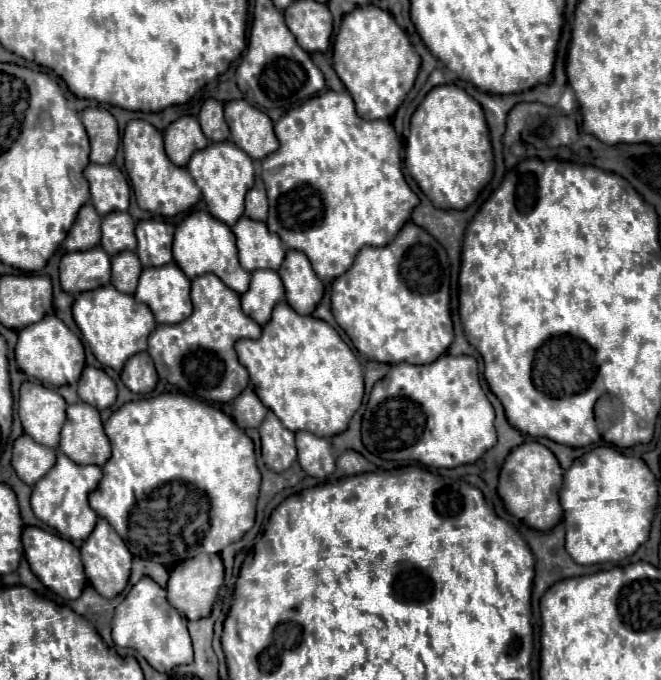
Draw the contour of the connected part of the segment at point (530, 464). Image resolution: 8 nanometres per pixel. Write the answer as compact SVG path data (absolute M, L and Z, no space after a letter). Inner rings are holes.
M536 441L522 443L516 449L512 449L508 459L504 461L504 467L500 471L498 493L506 509L514 517L526 521L536 531L550 531L562 519L562 507L558 499L562 487L562 475L564 469L560 467L556 455L548 447Z

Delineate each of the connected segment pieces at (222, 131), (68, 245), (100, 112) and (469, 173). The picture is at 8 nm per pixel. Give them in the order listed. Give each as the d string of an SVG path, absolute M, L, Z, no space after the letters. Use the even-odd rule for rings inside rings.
M216 99L204 101L198 119L200 119L200 125L202 125L204 135L210 141L220 143L220 141L228 141L230 139L228 125L224 121L224 105L220 101L216 101Z
M86 203L80 213L76 223L72 225L66 241L64 241L64 249L66 251L88 251L92 247L96 247L100 243L100 215L98 211Z
M86 107L82 113L82 123L90 137L90 161L92 163L112 163L118 151L120 135L114 115L102 107Z
M456 85L434 87L412 115L404 163L410 177L438 209L466 209L494 173L490 131L480 103Z

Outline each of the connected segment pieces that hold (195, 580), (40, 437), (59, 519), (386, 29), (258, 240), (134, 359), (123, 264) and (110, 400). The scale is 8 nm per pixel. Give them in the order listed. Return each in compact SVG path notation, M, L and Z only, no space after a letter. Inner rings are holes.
M196 555L176 565L174 571L170 573L170 581L166 587L168 603L172 603L172 607L176 607L178 613L190 621L208 617L212 613L212 605L216 603L218 589L222 587L222 583L224 583L224 565L220 555Z
M22 383L18 415L26 435L40 445L58 447L60 431L66 421L66 401L56 391L40 383Z
M58 453L56 465L48 471L48 475L44 475L34 485L34 491L32 491L34 515L48 527L62 533L62 537L70 541L84 541L92 533L92 527L96 527L96 521L98 521L96 511L88 507L88 495L96 491L96 483L100 483L100 475L102 475L100 467L94 467L94 465L82 467L70 461L64 453Z
M368 5L368 7L356 7L356 11L348 13L342 19L340 31L334 39L334 69L342 79L342 83L346 85L348 93L352 95L356 103L356 113L362 119L390 119L394 117L396 109L414 87L420 69L420 55L414 51L414 47L408 41L408 35L394 21L392 13Z
M242 217L232 227L232 231L238 239L240 265L246 271L252 273L258 269L280 269L280 263L286 255L286 247L282 245L282 239L278 235L272 235L268 231L266 223Z
M148 353L132 355L122 371L122 381L132 393L150 393L158 383L158 375L154 363Z
M124 251L112 257L112 285L118 291L132 295L136 291L140 271L142 271L142 265L134 251Z
M86 367L78 381L78 395L84 403L102 411L102 409L108 409L114 405L116 383L102 369Z

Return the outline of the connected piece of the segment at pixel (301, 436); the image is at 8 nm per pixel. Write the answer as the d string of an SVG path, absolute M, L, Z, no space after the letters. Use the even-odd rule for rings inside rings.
M298 431L296 447L298 447L298 463L304 469L304 473L318 479L324 479L330 473L334 473L334 455L328 439L316 437L308 431Z

